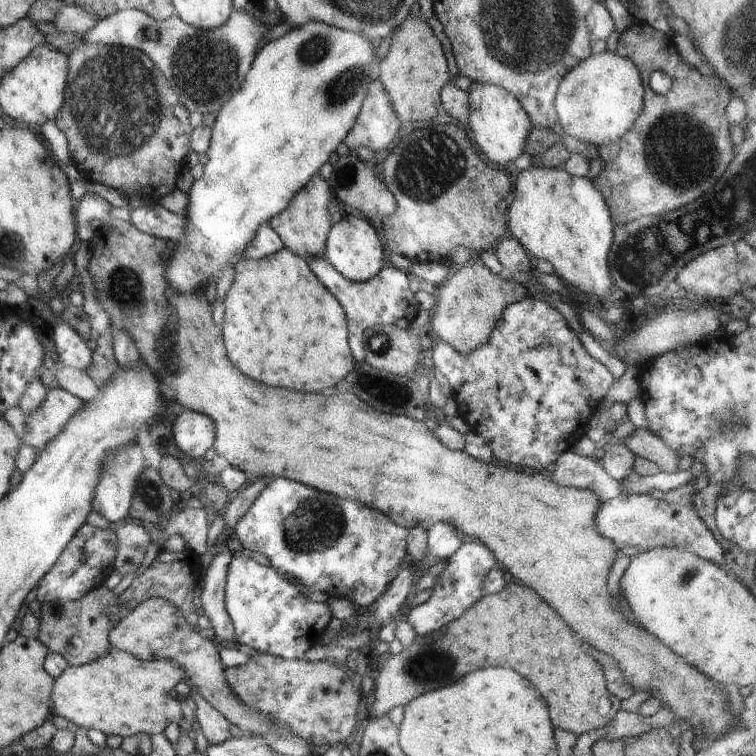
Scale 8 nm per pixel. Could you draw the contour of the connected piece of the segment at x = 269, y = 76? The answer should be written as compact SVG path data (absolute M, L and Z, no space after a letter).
M308 21L308 24L294 27L278 39L263 42L256 53L250 70L246 73L242 86L228 99L228 102L222 105L218 112L218 118L216 118L211 132L211 143L206 152L208 162L204 166L202 176L195 179L188 193L187 216L184 217L187 220L185 236L182 235L182 240L176 243L178 250L176 250L176 254L173 253L174 258L171 258L170 266L166 270L168 282L178 292L194 292L204 282L218 278L224 266L235 264L239 259L239 254L245 251L245 246L253 239L259 226L266 224L272 217L280 214L289 205L291 198L306 186L310 178L319 174L320 167L328 162L328 158L336 151L336 146L342 144L356 122L368 85L373 80L370 72L372 72L372 66L376 61L377 48L378 44L366 40L360 34L352 34L352 32L346 32L344 29L340 30L340 28L334 28L332 25L318 21Z

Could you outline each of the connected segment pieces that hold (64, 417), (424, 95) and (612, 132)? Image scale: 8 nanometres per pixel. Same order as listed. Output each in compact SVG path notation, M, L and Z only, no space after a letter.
M50 387L46 390L44 400L25 416L26 425L20 439L22 444L32 446L36 455L61 433L72 415L85 405L81 398L62 387Z
M409 14L398 30L394 30L392 46L386 57L379 60L380 76L384 90L391 98L391 105L400 122L426 122L438 114L441 90L452 82L442 43L434 35L427 21Z
M616 51L590 55L568 71L557 87L555 109L566 135L597 147L620 140L643 107L643 80L636 64Z

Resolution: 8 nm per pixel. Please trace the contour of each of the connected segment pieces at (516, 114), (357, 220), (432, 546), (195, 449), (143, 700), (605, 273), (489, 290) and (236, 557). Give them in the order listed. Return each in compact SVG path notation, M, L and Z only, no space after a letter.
M472 83L468 92L468 127L474 132L474 140L490 164L498 164L503 169L508 162L514 162L522 154L526 137L533 124L518 99L501 86Z
M356 213L336 222L329 230L324 257L344 277L352 282L366 282L387 265L387 252L382 248L376 229L366 218Z
M436 524L436 526L432 526L430 530L427 531L427 555L426 558L421 561L418 564L415 564L418 568L418 570L421 571L419 573L419 576L423 572L431 571L434 569L434 567L437 567L438 565L441 565L442 562L444 562L445 559L447 559L449 556L452 556L458 548L460 548L460 545L464 542L462 540L462 532L460 530L456 530L454 526L450 526L450 524Z
M190 409L182 410L172 430L177 448L180 448L189 460L203 457L216 440L214 421L209 416Z
M114 649L110 650L105 657L92 661L87 665L68 666L58 678L55 678L51 692L51 708L54 714L74 722L76 726L86 729L100 730L107 737L111 734L116 736L131 737L140 733L152 736L159 732L165 732L168 721L164 708L168 696L178 701L189 700L187 692L183 689L182 680L185 672L179 662L166 659L152 659L141 661L134 658L130 653Z
M532 164L518 174L516 191L511 194L509 201L510 206L505 214L509 236L520 242L525 250L528 250L528 254L550 262L554 267L554 273L566 280L574 290L598 298L604 298L609 294L613 280L607 258L613 241L614 222L606 201L600 191L596 190L591 179L572 176L563 168Z
M478 261L461 265L438 286L436 311L430 319L435 340L448 343L461 355L469 355L489 341L492 329L510 304L529 296L524 285L505 273L493 274Z
M234 552L227 568L225 582L225 607L230 615L235 630L236 644L250 646L256 652L271 654L275 657L296 660L302 659L304 654L320 643L330 622L331 610L324 603L310 601L300 585L292 585L276 572L272 566L267 567L254 561L251 552Z

